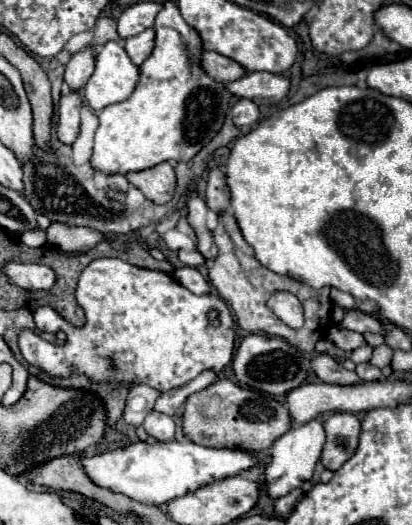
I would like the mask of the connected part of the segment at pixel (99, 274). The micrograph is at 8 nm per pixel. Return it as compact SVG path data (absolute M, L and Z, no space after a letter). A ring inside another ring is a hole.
M99 258L93 260L81 274L79 286L75 292L75 298L79 306L85 310L87 322L83 328L71 326L61 314L57 314L53 308L43 306L33 312L35 326L41 332L57 332L63 330L67 334L65 346L55 346L43 340L33 330L23 330L19 334L19 348L23 358L47 372L51 378L69 378L71 372L77 372L81 376L87 376L91 382L101 384L125 384L129 388L147 384L159 392L167 392L171 388L183 386L189 380L197 378L201 372L211 370L219 374L225 370L225 366L233 358L235 348L235 330L233 330L233 318L227 302L219 294L205 294L197 296L189 292L183 284L179 284L173 276L159 272L159 270L147 270L133 264L127 264L119 258ZM215 308L219 310L221 324L217 328L211 328L207 322L207 312Z

